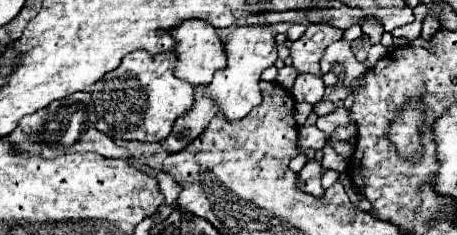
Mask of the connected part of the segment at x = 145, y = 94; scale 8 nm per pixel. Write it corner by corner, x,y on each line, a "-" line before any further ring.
132,52
126,54
120,62
120,66
108,74
104,74
98,82
92,84
92,100
96,106
96,130
110,136
112,140
138,140
138,142
162,142
178,116
186,114
194,104
194,86
186,84
184,80
176,78
174,74
174,54
162,52
158,56
152,56
148,52

